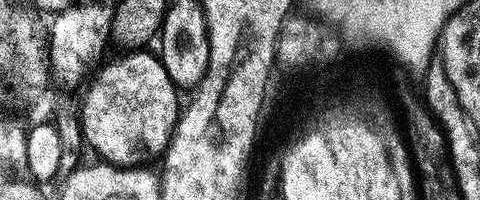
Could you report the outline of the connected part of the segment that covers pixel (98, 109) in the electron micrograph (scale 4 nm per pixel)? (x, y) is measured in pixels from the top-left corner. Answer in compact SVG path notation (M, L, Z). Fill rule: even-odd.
M148 49L129 50L121 59L112 59L92 79L88 92L79 100L79 119L83 142L97 151L101 160L115 165L140 165L147 155L159 156L168 150L172 130L182 110L178 88L167 76L159 58Z

